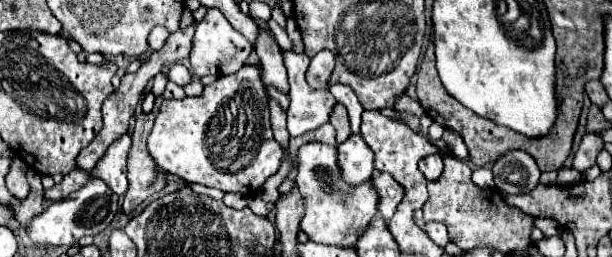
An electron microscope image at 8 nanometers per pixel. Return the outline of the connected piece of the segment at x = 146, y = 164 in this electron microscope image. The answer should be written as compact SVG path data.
M169 80L165 92L155 98L153 110L151 110L149 114L143 114L143 112L141 112L141 114L137 114L137 118L135 118L135 130L133 130L133 136L131 136L131 138L133 138L133 144L131 144L129 160L127 160L127 166L129 166L129 172L127 172L129 190L127 190L125 198L123 198L123 212L125 212L125 214L131 214L143 200L151 198L153 194L157 194L159 190L163 190L163 188L167 186L167 172L165 172L163 168L159 168L157 162L151 158L151 154L149 154L149 150L147 150L147 136L149 136L149 132L151 132L151 128L153 128L153 120L155 120L155 116L157 116L157 112L159 112L159 106L163 104L163 100L167 100L167 98L183 98L183 96L185 96L185 90Z

